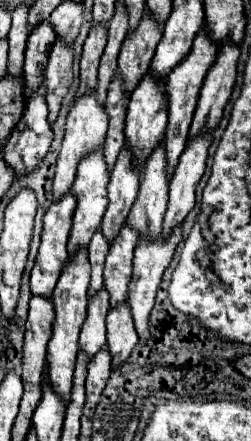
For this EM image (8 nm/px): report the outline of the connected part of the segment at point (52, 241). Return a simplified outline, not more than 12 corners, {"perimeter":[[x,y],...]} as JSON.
{"perimeter":[[76,196],[52,202],[30,274],[34,294],[52,296],[68,258]]}

